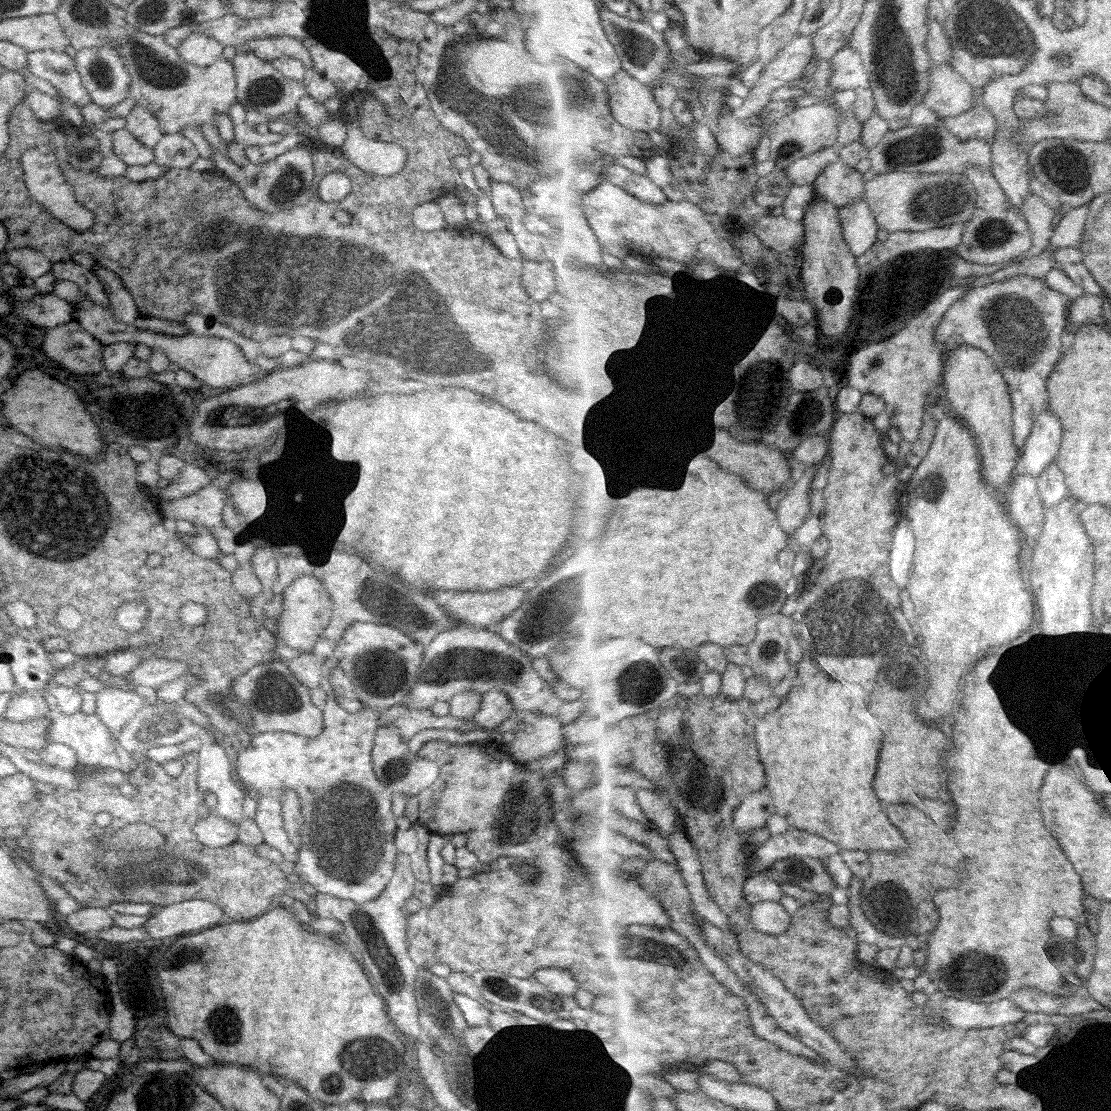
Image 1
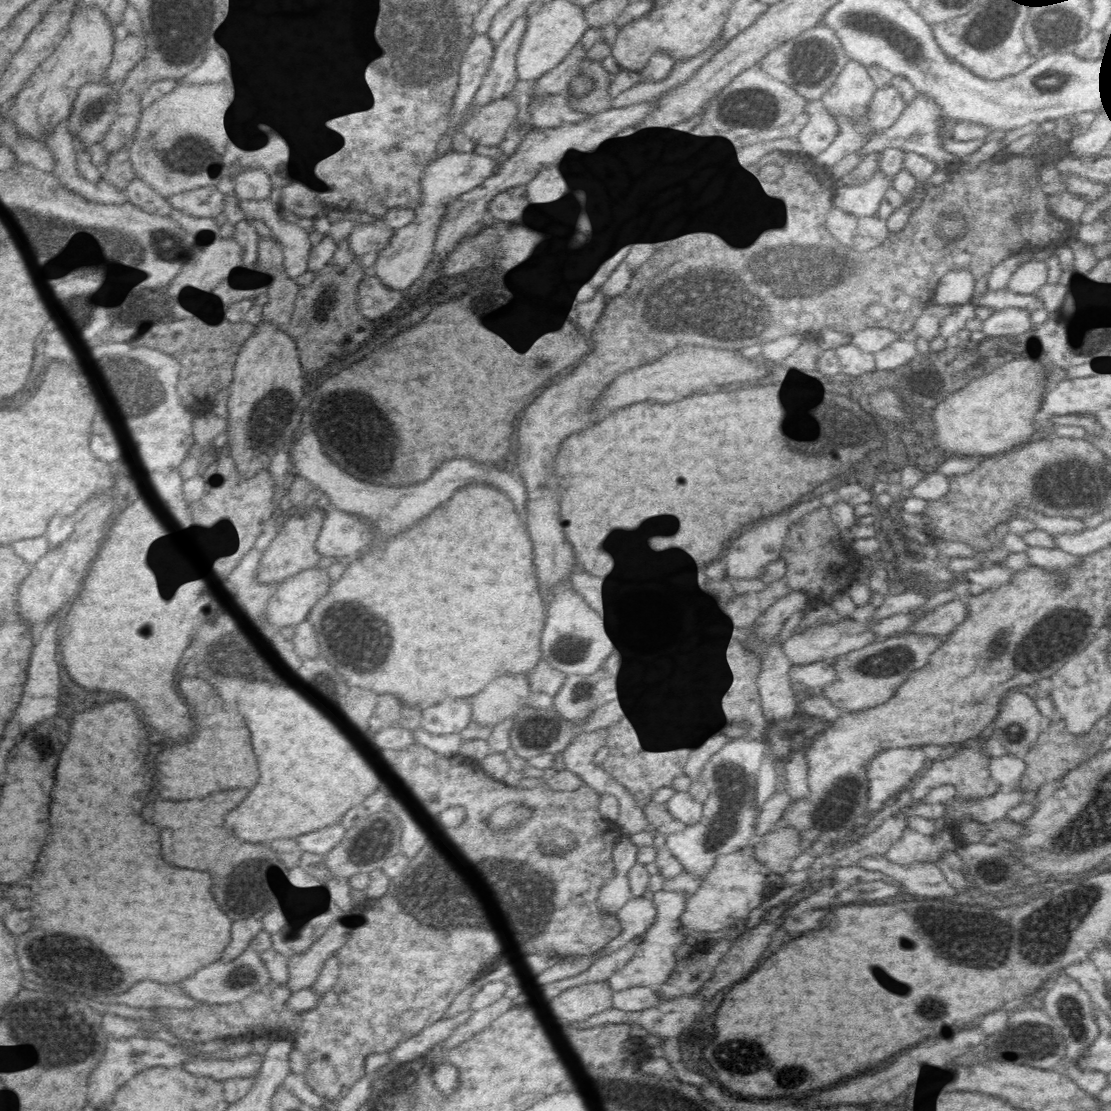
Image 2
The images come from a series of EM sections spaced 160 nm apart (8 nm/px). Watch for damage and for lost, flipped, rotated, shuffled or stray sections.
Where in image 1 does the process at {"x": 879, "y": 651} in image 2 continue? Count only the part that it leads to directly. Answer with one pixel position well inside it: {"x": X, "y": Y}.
{"x": 272, "y": 695}

